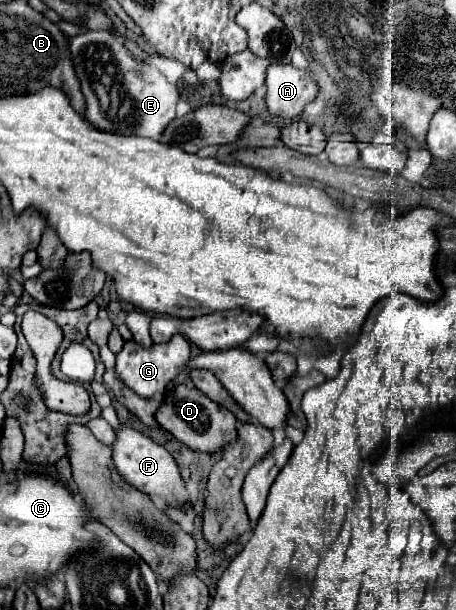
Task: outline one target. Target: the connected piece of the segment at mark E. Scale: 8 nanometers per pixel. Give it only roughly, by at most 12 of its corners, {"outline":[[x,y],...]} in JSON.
{"outline":[[107,29],[71,37],[87,121],[157,139],[181,89]]}

